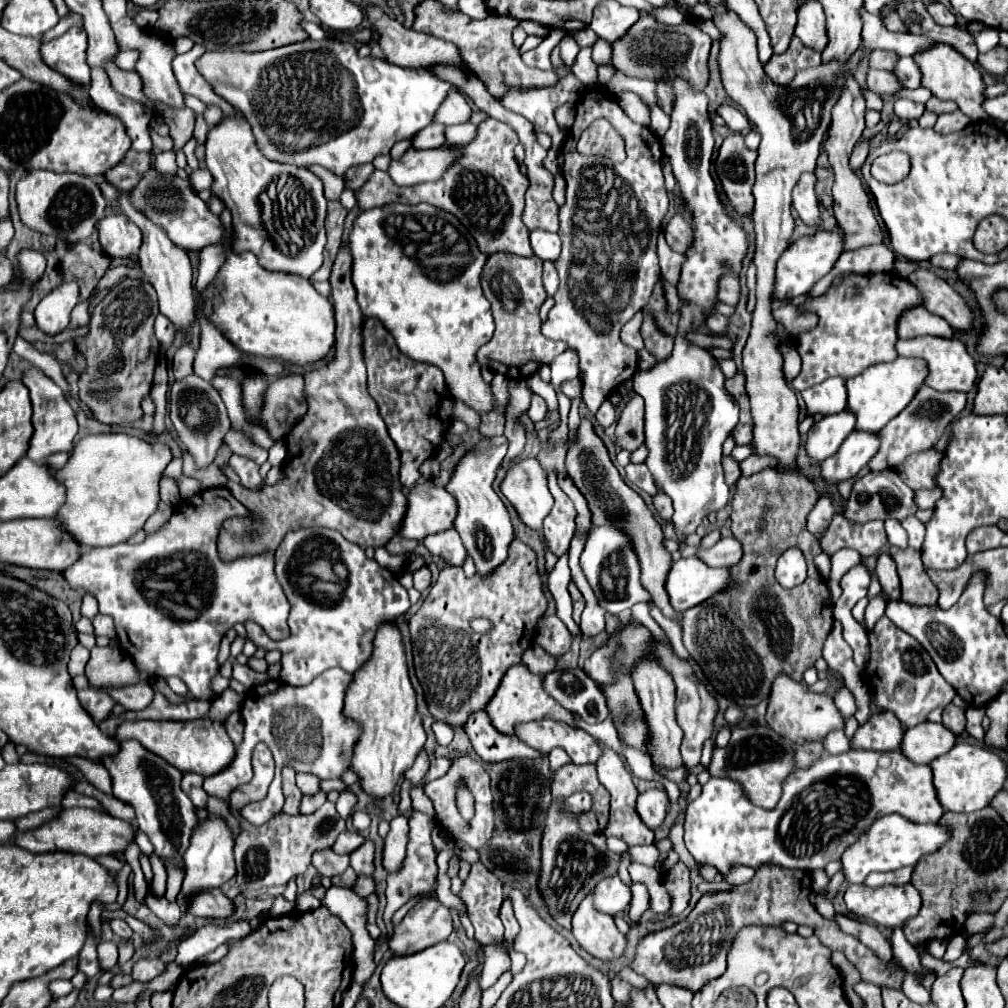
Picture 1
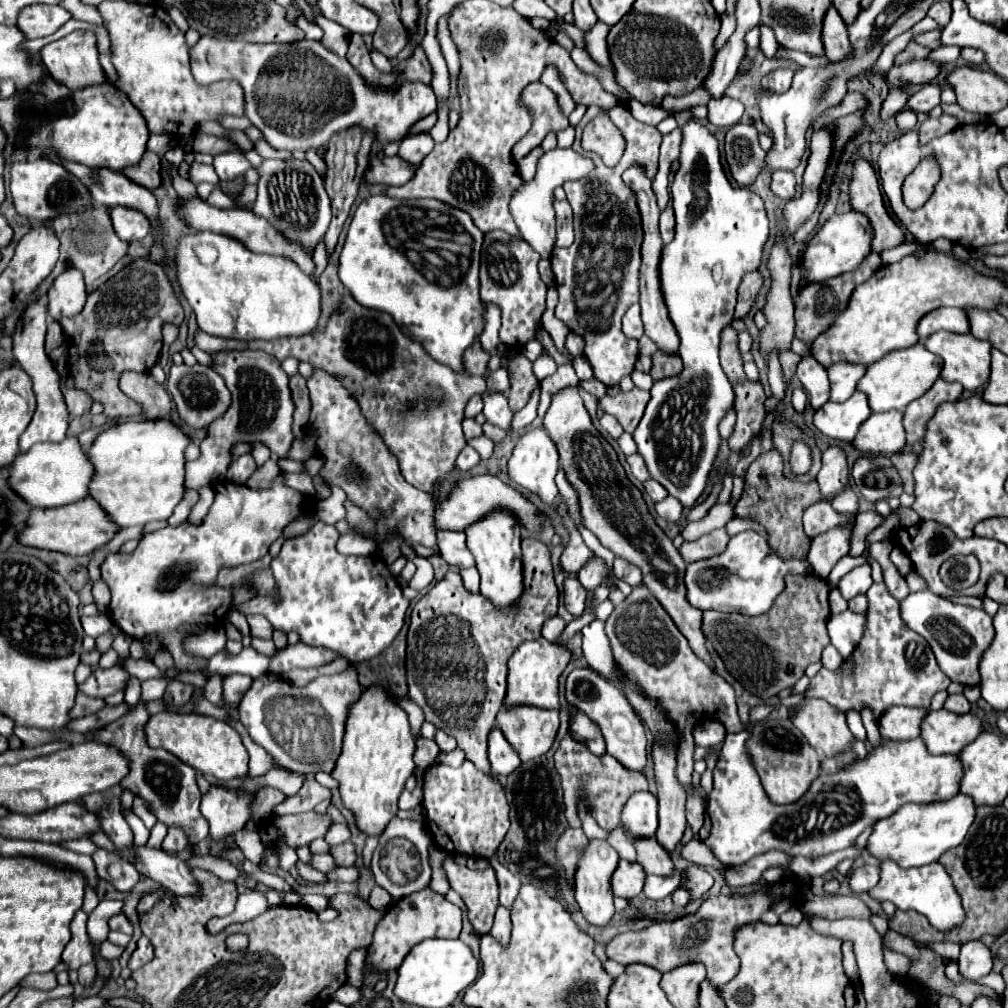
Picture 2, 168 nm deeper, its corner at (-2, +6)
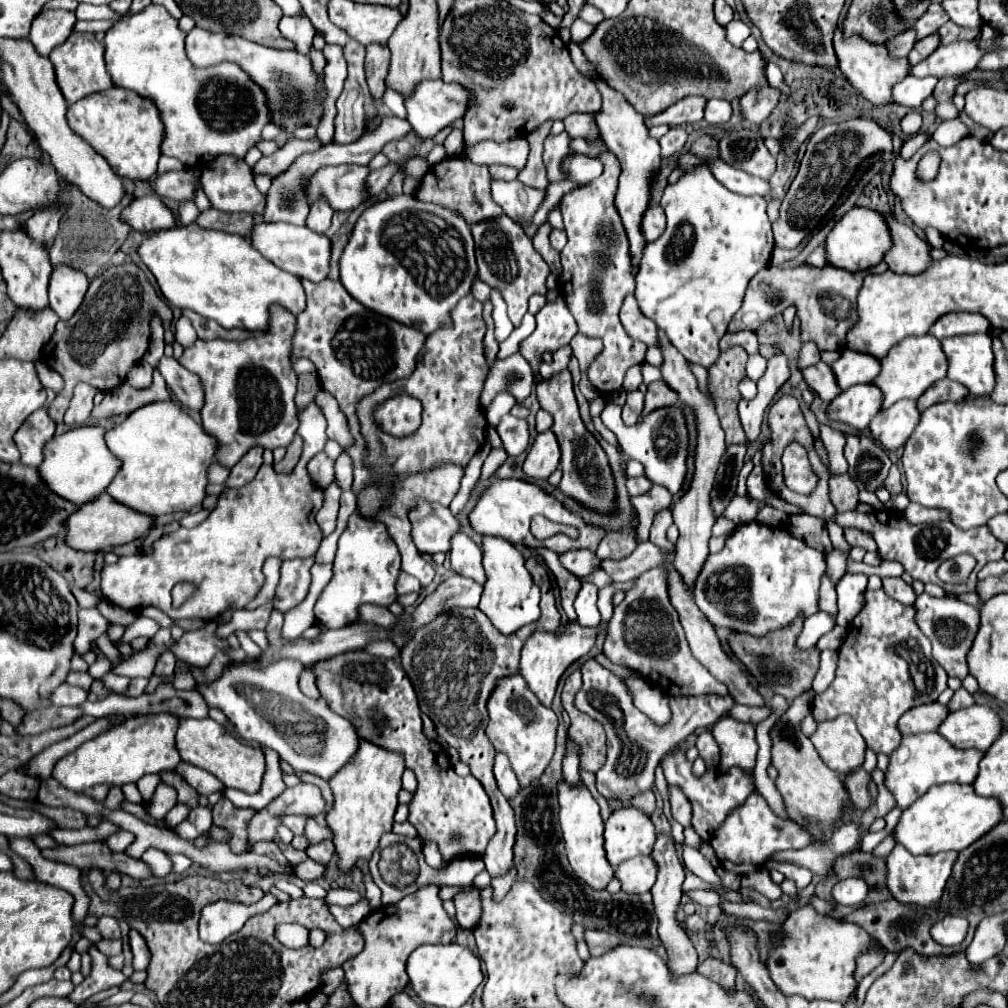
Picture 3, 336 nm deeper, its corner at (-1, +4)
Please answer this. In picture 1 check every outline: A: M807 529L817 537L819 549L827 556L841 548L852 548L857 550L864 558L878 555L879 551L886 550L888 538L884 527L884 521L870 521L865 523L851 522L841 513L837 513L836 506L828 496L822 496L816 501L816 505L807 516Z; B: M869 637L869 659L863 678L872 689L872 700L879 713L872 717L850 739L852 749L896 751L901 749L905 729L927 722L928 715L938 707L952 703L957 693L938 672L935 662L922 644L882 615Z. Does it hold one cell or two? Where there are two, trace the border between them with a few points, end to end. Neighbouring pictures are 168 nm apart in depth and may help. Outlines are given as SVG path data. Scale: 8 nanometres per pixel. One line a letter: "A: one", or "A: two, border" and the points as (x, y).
A: two, border (837, 513), (830, 519), (829, 524), (817, 537)
B: two, border (880, 711), (891, 711), (905, 728)

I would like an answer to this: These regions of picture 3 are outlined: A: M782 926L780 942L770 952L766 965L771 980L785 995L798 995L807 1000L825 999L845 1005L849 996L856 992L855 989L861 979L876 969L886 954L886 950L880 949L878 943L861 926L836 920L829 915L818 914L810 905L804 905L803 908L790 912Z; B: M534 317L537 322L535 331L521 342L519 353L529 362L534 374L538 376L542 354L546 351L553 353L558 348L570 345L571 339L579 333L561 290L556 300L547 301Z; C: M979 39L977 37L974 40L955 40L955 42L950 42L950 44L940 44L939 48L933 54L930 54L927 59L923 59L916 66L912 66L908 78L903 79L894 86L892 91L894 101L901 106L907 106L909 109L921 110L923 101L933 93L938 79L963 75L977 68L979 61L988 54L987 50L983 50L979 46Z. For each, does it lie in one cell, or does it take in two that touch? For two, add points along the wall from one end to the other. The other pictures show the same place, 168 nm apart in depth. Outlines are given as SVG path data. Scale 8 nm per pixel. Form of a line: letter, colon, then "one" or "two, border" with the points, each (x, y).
A: two, border (879, 949), (864, 952), (856, 960), (854, 976), (857, 983)
B: one
C: two, border (910, 75), (912, 74), (917, 77), (933, 75), (937, 79)

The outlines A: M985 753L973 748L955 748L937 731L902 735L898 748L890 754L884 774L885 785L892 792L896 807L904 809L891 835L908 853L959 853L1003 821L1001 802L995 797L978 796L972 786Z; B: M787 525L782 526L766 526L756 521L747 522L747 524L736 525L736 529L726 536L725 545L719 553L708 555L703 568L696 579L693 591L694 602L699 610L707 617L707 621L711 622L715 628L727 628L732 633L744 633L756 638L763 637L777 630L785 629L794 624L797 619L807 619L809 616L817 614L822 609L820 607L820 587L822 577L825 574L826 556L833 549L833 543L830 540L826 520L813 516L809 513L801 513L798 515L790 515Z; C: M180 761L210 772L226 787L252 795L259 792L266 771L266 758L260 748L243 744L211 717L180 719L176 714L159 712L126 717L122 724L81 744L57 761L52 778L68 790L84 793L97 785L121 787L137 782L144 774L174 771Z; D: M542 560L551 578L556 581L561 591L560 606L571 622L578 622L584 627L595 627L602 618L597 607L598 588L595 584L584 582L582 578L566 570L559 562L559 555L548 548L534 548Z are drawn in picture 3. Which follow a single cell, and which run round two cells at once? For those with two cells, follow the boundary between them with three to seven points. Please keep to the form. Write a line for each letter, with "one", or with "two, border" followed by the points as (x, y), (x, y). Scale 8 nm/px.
A: two, border (971, 785), (958, 782), (935, 784), (904, 809)
B: two, border (787, 525), (788, 531), (791, 534), (817, 548), (825, 557)
C: two, border (180, 719), (174, 738), (180, 760)
D: two, border (582, 583), (573, 602), (576, 621)

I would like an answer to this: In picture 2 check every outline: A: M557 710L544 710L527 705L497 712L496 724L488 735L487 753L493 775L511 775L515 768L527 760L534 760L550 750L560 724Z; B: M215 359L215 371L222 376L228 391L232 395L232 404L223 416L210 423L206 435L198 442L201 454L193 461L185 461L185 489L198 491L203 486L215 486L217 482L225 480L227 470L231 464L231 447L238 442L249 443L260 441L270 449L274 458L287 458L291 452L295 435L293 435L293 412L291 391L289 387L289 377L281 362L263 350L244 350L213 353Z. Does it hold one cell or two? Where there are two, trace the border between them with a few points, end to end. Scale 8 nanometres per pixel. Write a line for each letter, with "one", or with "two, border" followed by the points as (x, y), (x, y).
A: two, border (496, 724), (504, 738), (519, 756), (521, 762)
B: one

